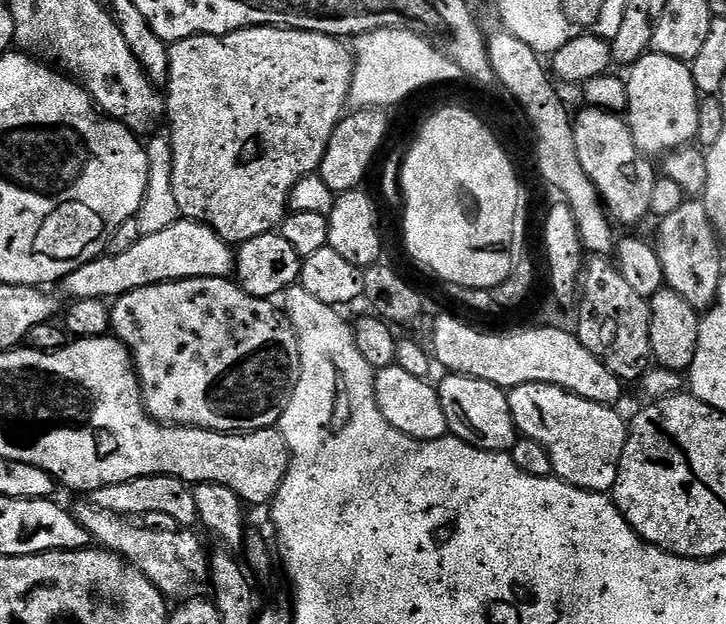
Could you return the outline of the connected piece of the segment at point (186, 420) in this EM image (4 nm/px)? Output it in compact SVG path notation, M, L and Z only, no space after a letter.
M219 276L218 278L190 278L189 280L175 280L174 282L166 282L165 284L155 284L154 286L146 286L142 290L130 290L124 296L115 297L114 303L111 305L111 335L119 338L128 351L132 353L132 363L136 369L136 377L140 380L140 393L144 399L144 409L148 411L149 416L154 420L159 420L161 424L178 424L186 428L209 428L212 432L230 432L239 434L242 432L257 432L263 428L276 428L280 423L282 414L286 410L286 406L290 402L290 398L294 394L294 386L300 383L300 339L296 336L296 329L288 323L287 315L279 307L276 308L271 299L260 300L256 296L246 294L239 283L233 282L231 279Z

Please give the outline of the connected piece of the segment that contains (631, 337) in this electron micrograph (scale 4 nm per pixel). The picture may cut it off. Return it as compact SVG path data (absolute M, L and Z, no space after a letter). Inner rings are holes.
M592 254L584 261L582 279L578 284L579 304L574 334L582 346L586 346L586 350L590 350L590 354L594 354L594 358L598 358L602 366L606 366L606 370L614 373L621 382L639 381L653 363L650 346L651 303L626 283L626 278L622 278L608 256Z

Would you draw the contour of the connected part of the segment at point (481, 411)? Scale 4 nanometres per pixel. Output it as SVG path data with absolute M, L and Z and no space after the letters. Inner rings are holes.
M448 374L445 377L445 380L438 384L438 391L449 433L470 446L481 448L484 452L511 453L518 433L510 410L508 392L497 384L473 376Z

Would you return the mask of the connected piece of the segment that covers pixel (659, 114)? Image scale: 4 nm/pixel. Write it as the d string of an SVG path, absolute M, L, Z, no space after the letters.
M649 51L637 64L631 65L629 72L632 73L626 76L626 119L640 151L649 158L660 158L691 145L696 139L700 105L691 67L685 61Z

